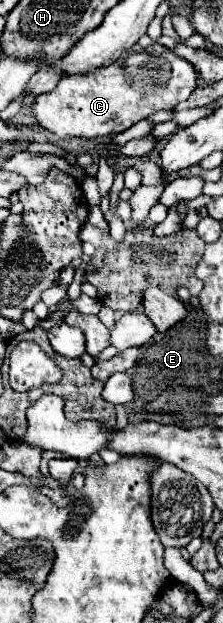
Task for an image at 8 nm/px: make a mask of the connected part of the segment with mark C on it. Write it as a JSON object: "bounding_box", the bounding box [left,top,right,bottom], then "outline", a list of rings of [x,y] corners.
{"bounding_box":[31,44,197,140],"outline":[[[135,44],[133,48],[127,50],[127,56],[121,56],[111,66],[91,70],[87,74],[67,76],[57,84],[55,90],[39,94],[35,98],[35,104],[31,106],[31,114],[41,128],[57,134],[59,138],[87,138],[87,140],[105,138],[109,134],[125,132],[139,120],[149,118],[159,110],[173,110],[175,104],[191,96],[195,86],[197,86],[197,72],[195,66],[191,66],[191,62],[175,56],[171,50],[159,44],[153,44],[149,48],[141,48],[139,44]]]}

